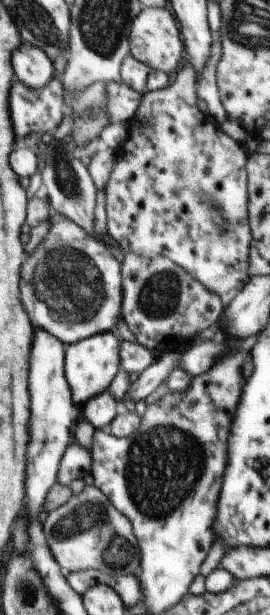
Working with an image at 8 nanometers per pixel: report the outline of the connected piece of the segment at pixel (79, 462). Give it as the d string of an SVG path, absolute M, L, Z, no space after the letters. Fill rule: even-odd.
M73 440L61 458L57 482L68 486L75 479L84 479L92 469L92 453Z

